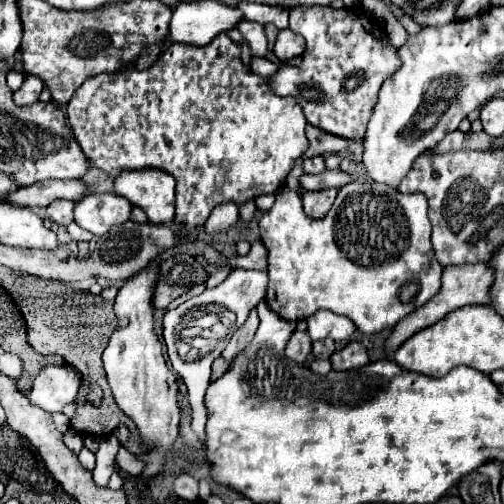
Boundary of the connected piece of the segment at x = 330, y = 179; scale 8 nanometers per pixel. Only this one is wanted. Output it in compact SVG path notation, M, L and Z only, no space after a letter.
M341 169L337 171L327 171L325 173L319 173L319 175L303 175L301 177L301 185L305 191L321 191L321 189L329 189L329 187L345 187L353 181L353 175L351 173L345 173Z

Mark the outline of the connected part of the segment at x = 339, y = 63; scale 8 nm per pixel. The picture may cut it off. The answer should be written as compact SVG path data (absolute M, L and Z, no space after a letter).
M293 7L289 15L289 29L299 33L307 41L307 49L303 53L303 61L297 67L291 67L289 63L279 63L277 73L267 77L267 85L281 97L293 97L307 121L323 131L329 131L339 137L363 141L367 121L373 113L373 105L377 101L377 89L381 87L381 81L389 75L393 75L399 69L395 47L389 43L383 25L379 25L373 17L365 15L361 9L331 9L331 7Z

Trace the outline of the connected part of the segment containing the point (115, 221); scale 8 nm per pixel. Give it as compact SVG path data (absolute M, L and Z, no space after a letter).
M89 193L75 203L75 223L93 235L105 235L113 225L121 225L129 219L131 203L115 193Z

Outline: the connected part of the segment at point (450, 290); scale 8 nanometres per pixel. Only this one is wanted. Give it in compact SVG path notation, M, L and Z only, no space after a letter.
M475 263L475 265L449 265L449 267L443 267L443 277L441 277L441 289L437 295L433 295L425 305L421 305L419 309L415 309L413 313L409 313L405 319L401 319L393 333L387 337L385 341L385 355L393 355L399 345L403 341L407 341L413 333L441 321L447 313L451 313L453 309L459 309L459 307L465 307L465 305L489 305L489 297L487 297L487 285L493 283L493 273L487 265L483 263Z

